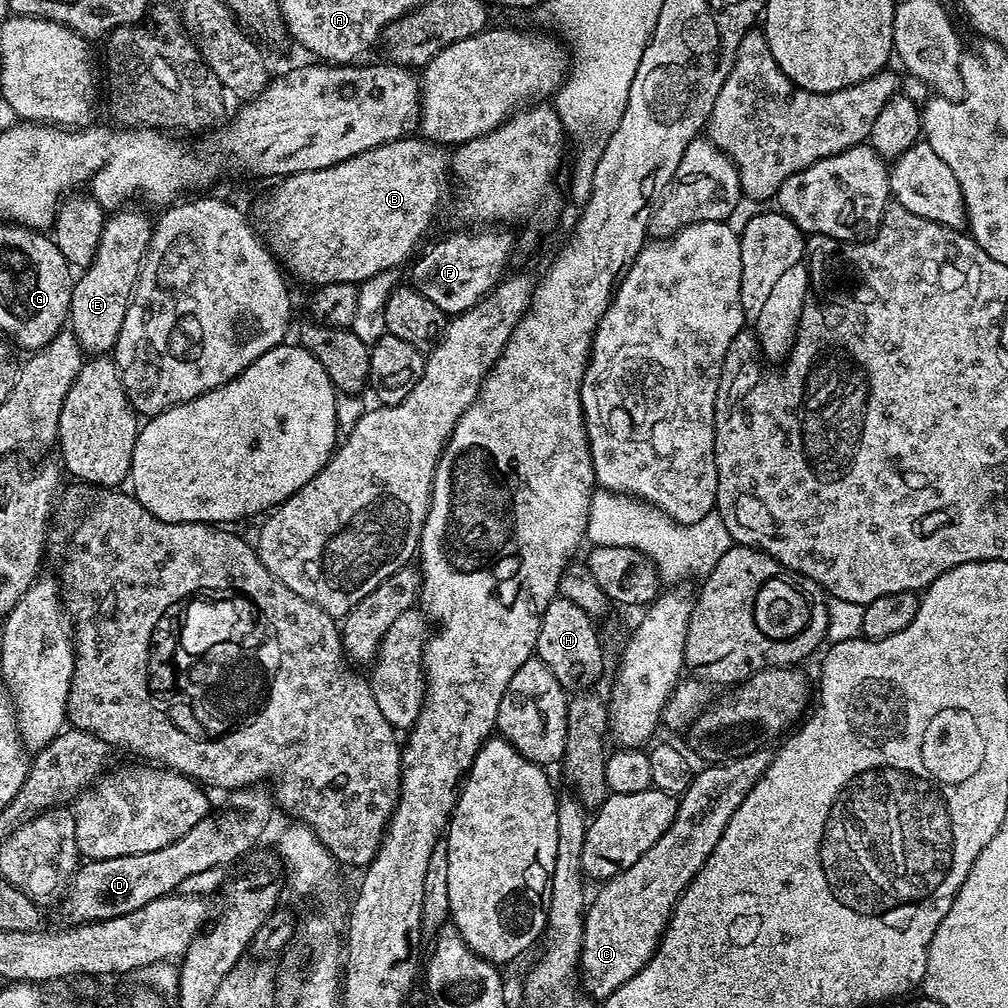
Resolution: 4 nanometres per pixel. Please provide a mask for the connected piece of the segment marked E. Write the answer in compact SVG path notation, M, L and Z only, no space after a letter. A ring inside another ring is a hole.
M136 206L121 207L105 219L96 256L75 277L72 286L68 311L70 330L88 354L108 354L115 349L122 322L126 322L126 310L132 304L132 291L144 266L144 255L148 253L153 217L132 207Z

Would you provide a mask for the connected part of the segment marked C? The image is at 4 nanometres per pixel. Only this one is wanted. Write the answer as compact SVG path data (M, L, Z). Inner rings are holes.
M677 803L674 821L634 865L605 881L584 916L580 980L585 995L601 1003L656 952L681 894L718 844L722 832L688 832L688 804Z

